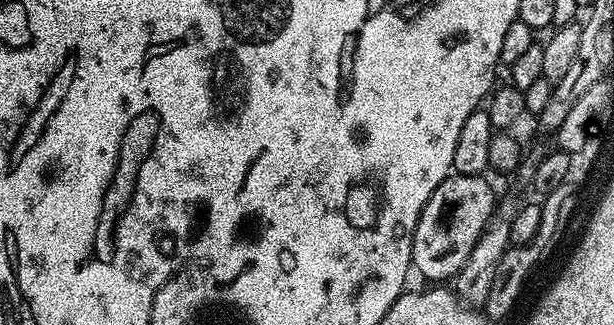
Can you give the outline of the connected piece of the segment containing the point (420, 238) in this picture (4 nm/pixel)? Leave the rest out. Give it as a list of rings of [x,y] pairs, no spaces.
[[[453,172],[434,188],[426,208],[422,208],[412,241],[412,264],[415,273],[429,278],[432,281],[429,283],[444,284],[447,278],[448,281],[455,279],[487,230],[492,211],[498,206],[498,197],[486,179],[479,174]]]

